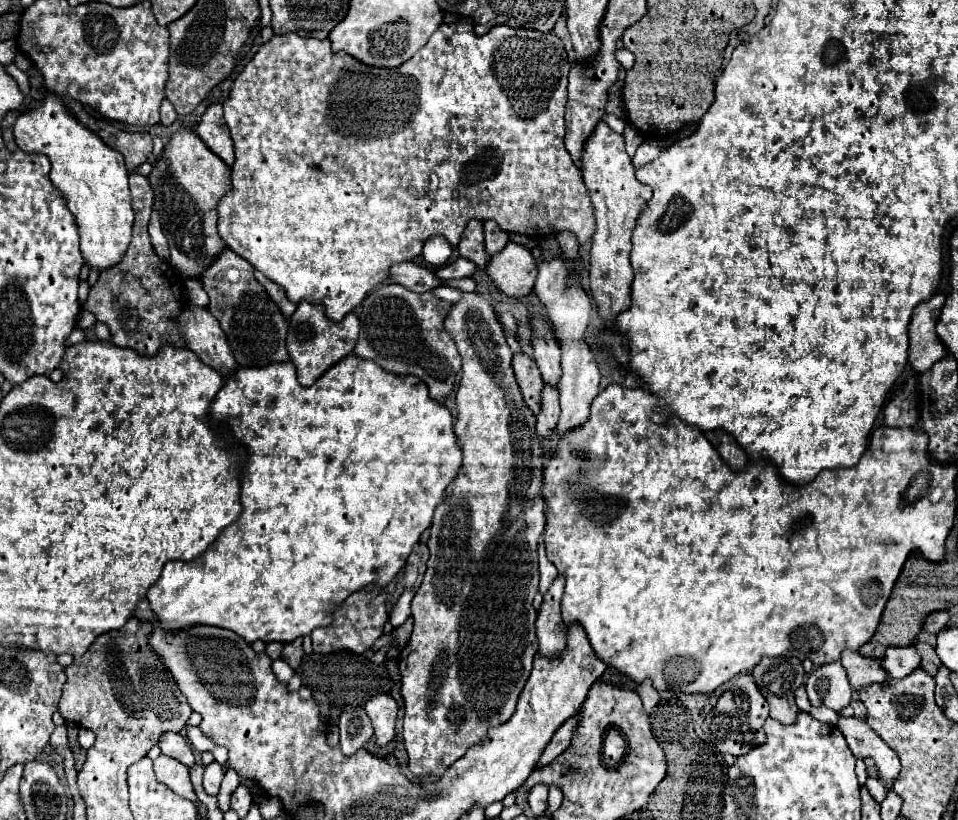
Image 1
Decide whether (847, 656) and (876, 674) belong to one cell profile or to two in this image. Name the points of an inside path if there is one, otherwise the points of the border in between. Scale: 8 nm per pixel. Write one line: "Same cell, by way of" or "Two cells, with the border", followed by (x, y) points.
Same cell, by way of (864, 667)

